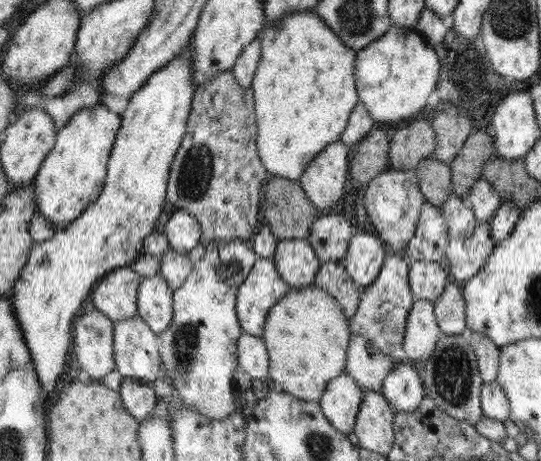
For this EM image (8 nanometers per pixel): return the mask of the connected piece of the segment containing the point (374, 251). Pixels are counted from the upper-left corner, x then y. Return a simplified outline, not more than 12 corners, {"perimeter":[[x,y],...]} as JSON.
{"perimeter":[[358,230],[342,263],[363,290],[378,277],[386,254],[374,233]]}

